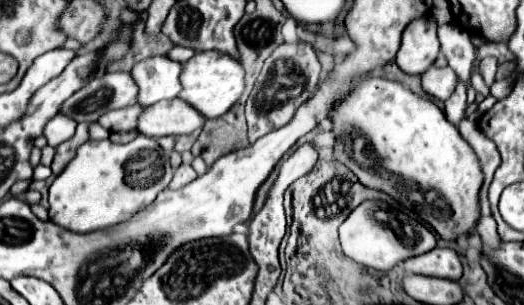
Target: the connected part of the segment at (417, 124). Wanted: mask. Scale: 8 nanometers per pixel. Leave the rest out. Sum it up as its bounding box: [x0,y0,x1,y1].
[333,78,483,240]

